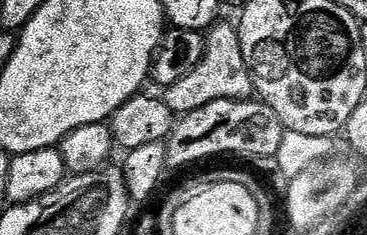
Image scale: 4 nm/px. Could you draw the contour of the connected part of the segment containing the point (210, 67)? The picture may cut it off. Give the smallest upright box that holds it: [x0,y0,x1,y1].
[163,22,254,114]

